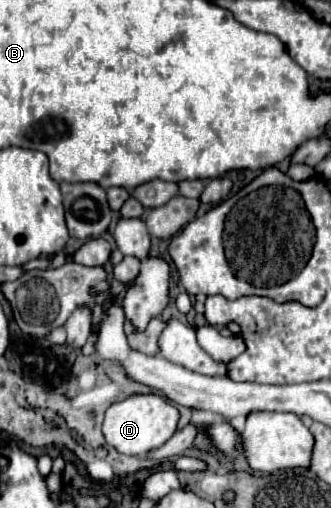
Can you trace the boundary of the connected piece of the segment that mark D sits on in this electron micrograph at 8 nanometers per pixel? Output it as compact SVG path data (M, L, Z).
M132 394L106 410L104 436L106 442L114 446L120 454L146 456L150 450L170 440L172 434L176 432L176 426L178 426L178 410L174 404L156 394Z

